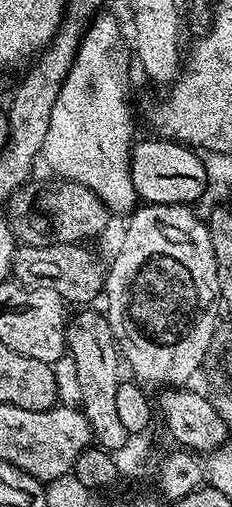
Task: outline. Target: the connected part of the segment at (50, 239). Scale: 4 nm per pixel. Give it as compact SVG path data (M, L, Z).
M66 179L51 185L48 189L29 191L29 199L35 207L31 235L22 242L24 245L69 245L78 242L79 237L95 237L107 229L109 210L93 191L75 181Z

